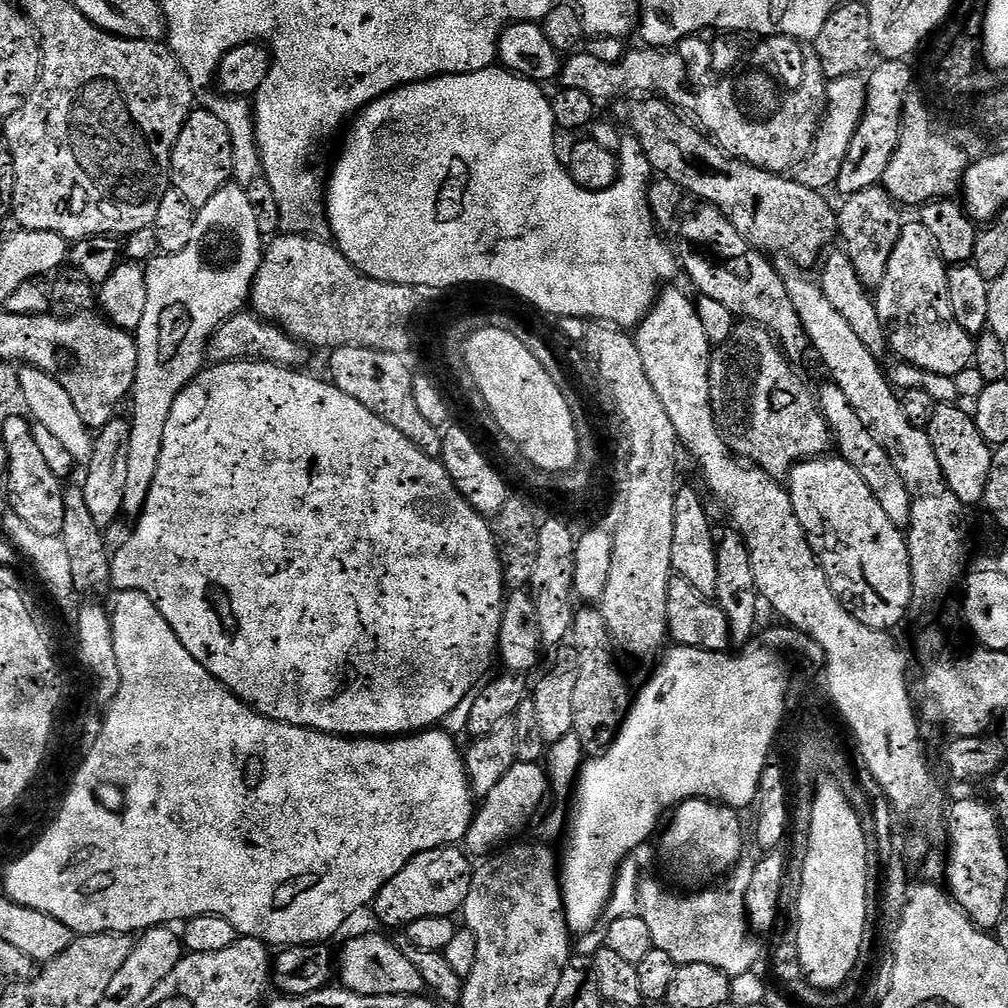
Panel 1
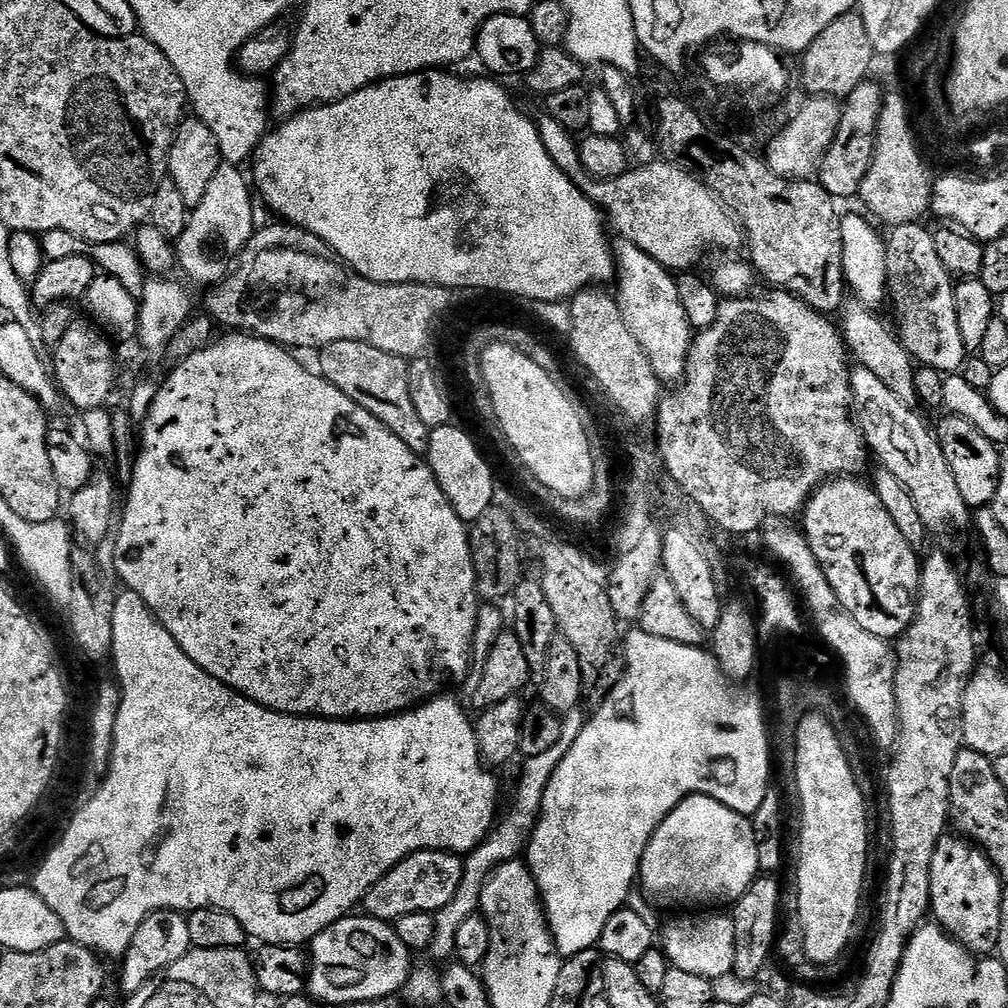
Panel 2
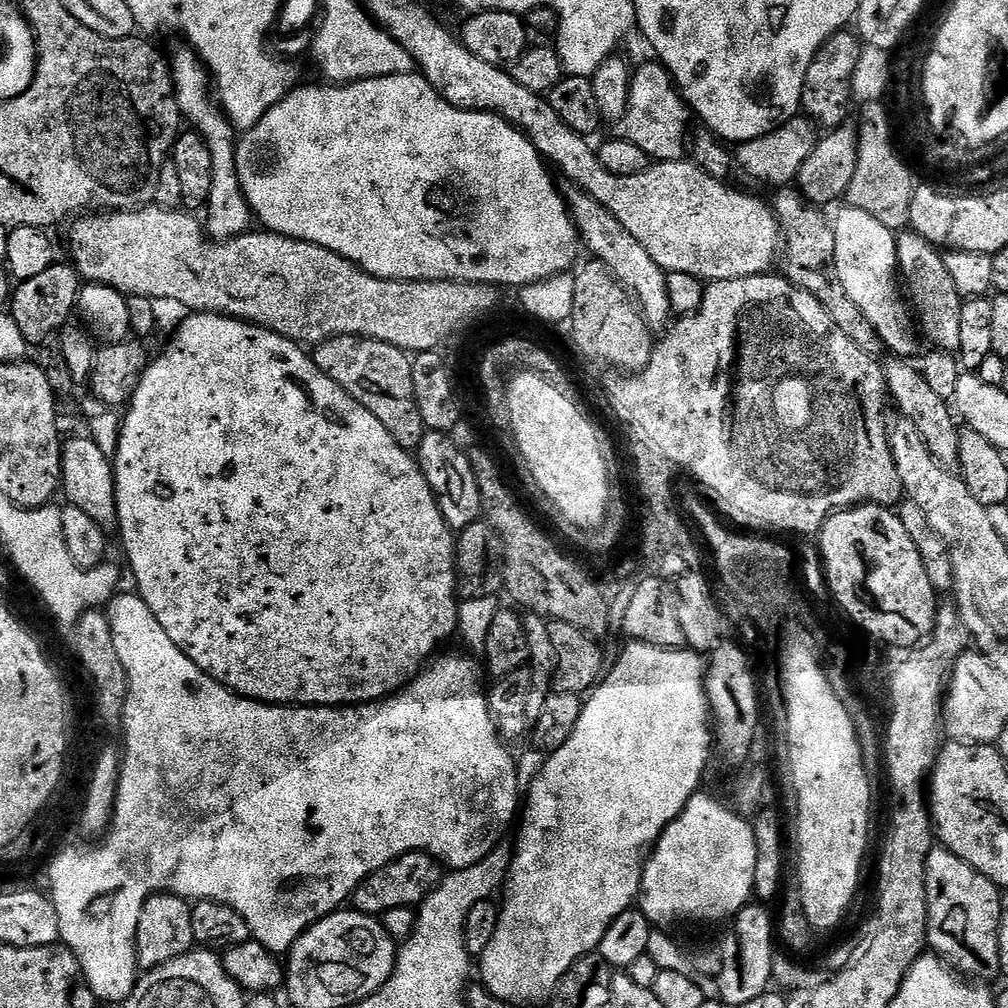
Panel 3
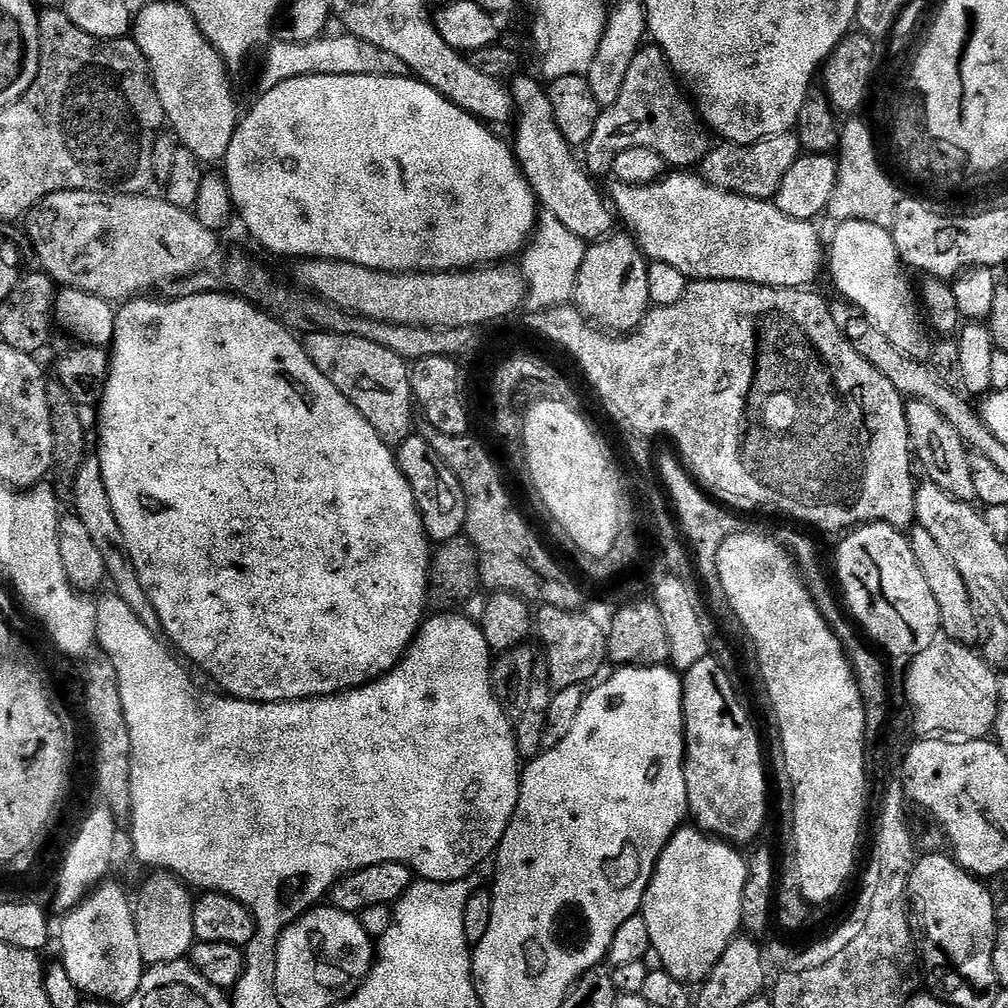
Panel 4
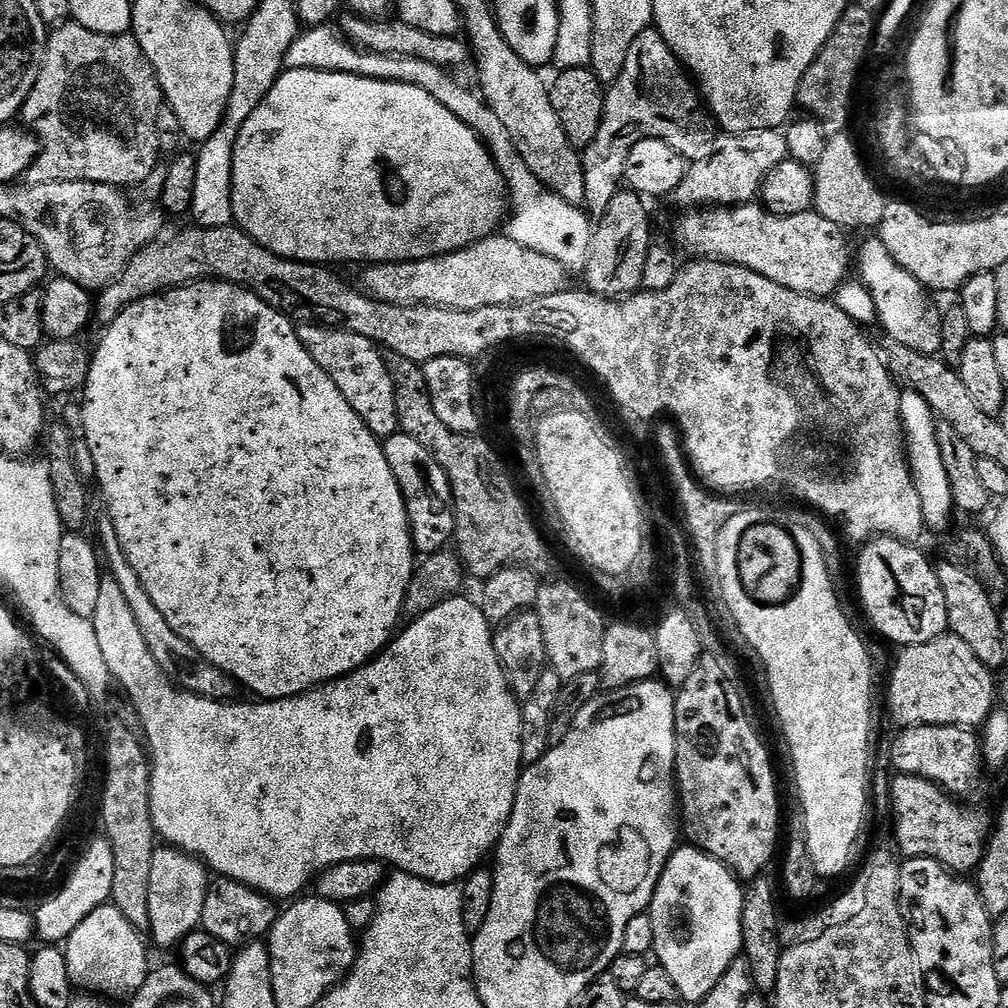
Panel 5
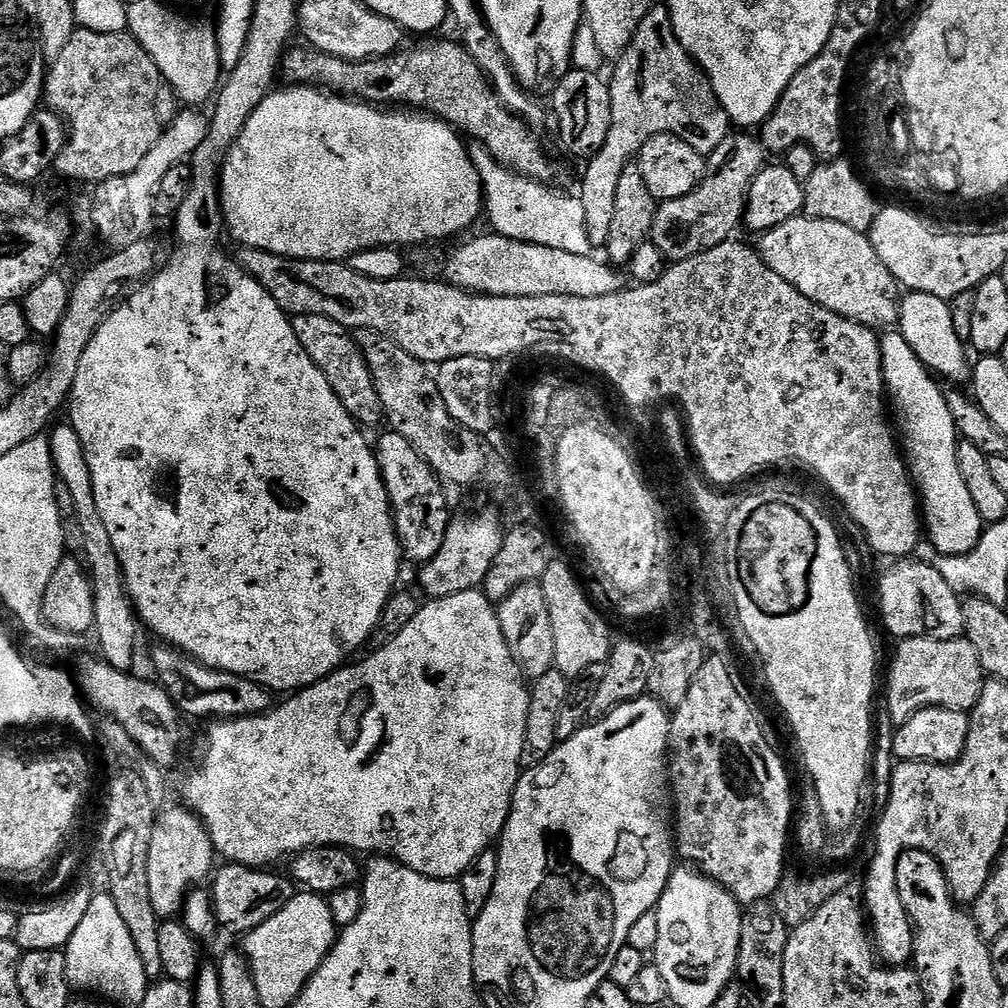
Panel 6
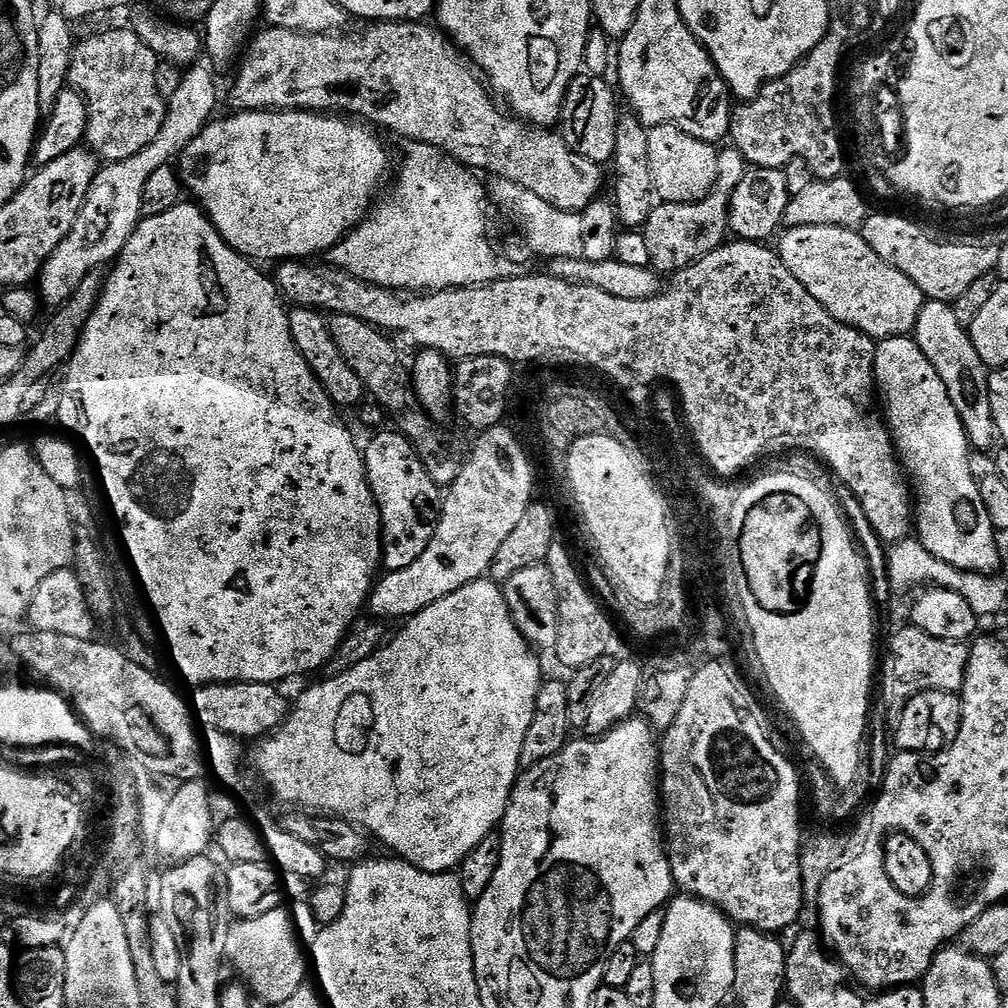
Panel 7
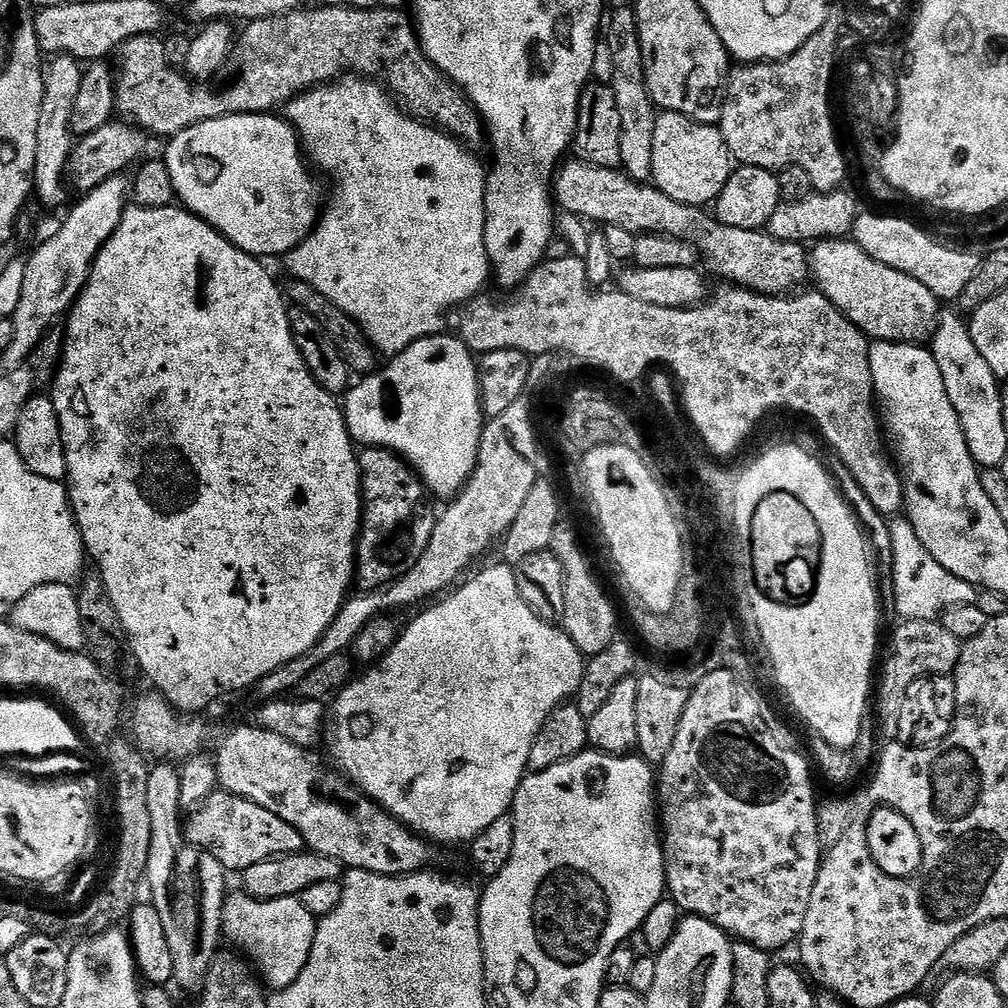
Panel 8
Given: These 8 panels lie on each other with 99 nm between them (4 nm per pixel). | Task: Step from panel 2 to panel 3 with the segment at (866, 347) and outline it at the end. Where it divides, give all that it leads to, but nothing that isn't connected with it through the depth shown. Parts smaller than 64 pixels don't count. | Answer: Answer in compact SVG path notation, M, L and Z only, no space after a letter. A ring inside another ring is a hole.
M888 358L888 361L883 361L882 364L883 370L884 370L884 383L886 385L886 392L889 397L892 396L894 399L896 399L896 404L898 407L900 407L900 412L899 415L903 417L903 419L909 420L914 424L916 429L918 430L918 434L922 436L924 439L924 442L928 449L930 450L930 454L938 463L941 464L943 468L952 470L955 469L958 465L958 438L959 438L959 433L958 433L958 424L957 421L955 420L956 424L954 421L952 421L952 418L954 419L954 412L953 409L950 407L949 401L943 400L942 398L938 398L938 394L934 394L934 390L930 390L930 385L926 383L926 378L922 378L922 374L920 373L919 367L915 363L909 362L907 359L904 358Z

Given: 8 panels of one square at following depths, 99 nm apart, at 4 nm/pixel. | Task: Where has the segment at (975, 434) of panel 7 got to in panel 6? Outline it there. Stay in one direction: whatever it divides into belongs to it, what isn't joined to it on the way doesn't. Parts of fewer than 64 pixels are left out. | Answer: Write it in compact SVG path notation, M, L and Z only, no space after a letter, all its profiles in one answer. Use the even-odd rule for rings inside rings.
M908 292L900 301L898 331L904 335L906 342L910 342L914 354L918 354L922 363L937 377L945 376L948 380L967 381L969 379L969 349L966 347L965 341L958 338L958 330L954 328L952 306L949 301L934 298L934 294Z

